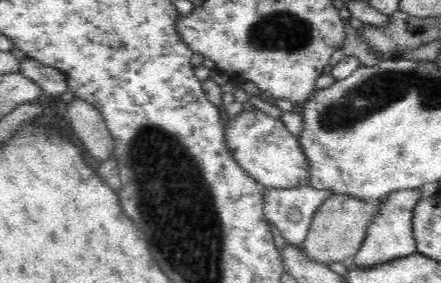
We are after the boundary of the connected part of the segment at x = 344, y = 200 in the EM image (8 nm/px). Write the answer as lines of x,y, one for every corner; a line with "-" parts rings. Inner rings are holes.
332,193
312,216
301,250
316,263
328,265
331,262
349,262
362,245
367,227
371,219
381,210
382,205
382,200
364,201
350,195

